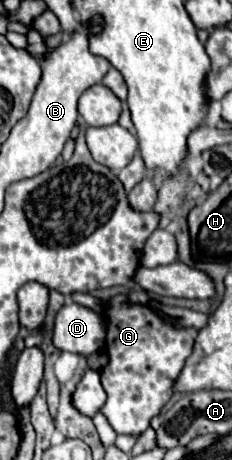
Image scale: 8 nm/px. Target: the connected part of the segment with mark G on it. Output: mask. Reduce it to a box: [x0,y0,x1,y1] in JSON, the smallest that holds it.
[100,294,198,438]

